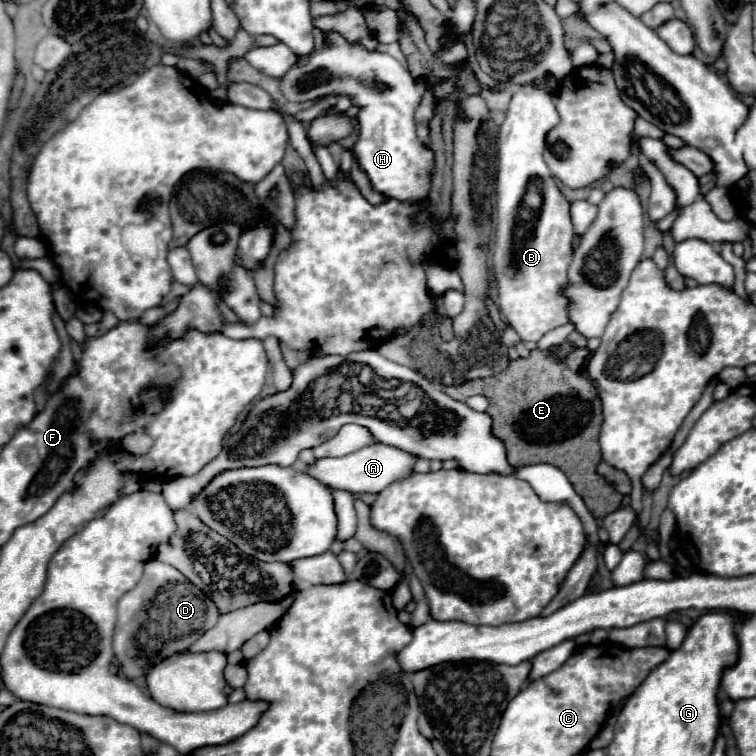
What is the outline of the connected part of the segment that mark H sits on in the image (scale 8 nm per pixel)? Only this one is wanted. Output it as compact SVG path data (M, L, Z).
M330 34L330 38L322 44L322 48L310 58L306 66L292 66L286 76L282 78L282 94L290 102L306 102L314 100L326 94L348 94L354 100L354 106L360 106L358 114L358 140L352 146L352 156L358 164L358 168L368 176L372 188L386 196L394 198L398 202L410 202L414 206L422 206L428 200L430 188L432 188L432 174L434 174L434 150L424 146L418 132L416 132L416 108L422 102L422 90L412 78L406 68L394 60L392 56L384 52L366 52L360 46L354 46L346 42L338 34Z

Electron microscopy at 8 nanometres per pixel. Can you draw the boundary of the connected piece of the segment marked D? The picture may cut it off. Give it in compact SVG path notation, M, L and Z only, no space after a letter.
M158 560L146 562L142 580L118 602L114 654L122 664L124 676L138 678L164 656L190 648L218 618L220 612L212 598L198 590L184 574Z

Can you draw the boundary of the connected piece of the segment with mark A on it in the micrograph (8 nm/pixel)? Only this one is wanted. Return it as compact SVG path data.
M370 444L358 452L352 452L342 458L322 458L314 466L304 468L304 470L308 474L312 474L316 480L320 480L322 484L326 484L328 488L342 488L342 490L348 490L354 494L362 494L362 492L382 492L392 482L406 480L408 476L414 474L416 462L418 462L416 454L410 454L396 446Z

